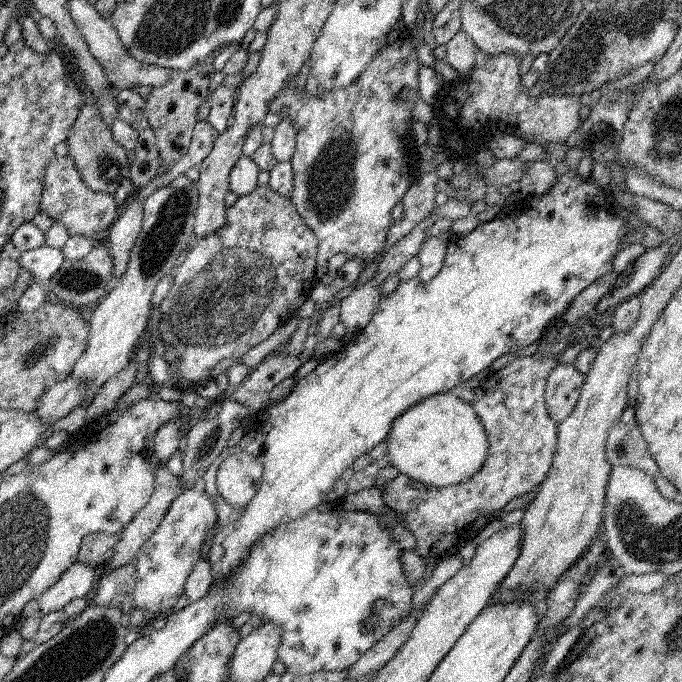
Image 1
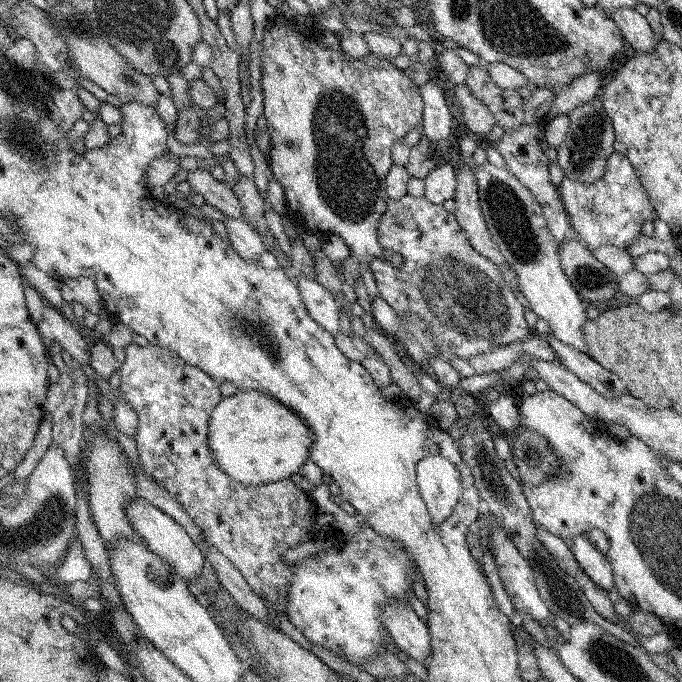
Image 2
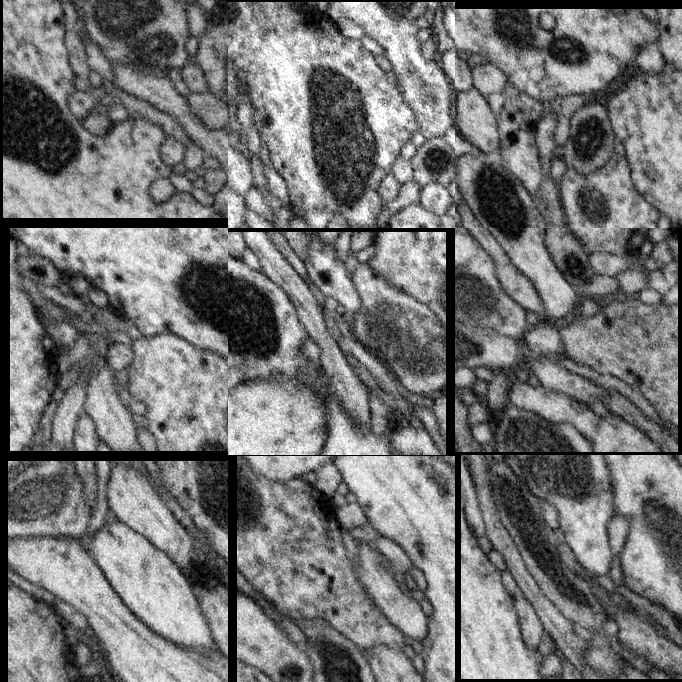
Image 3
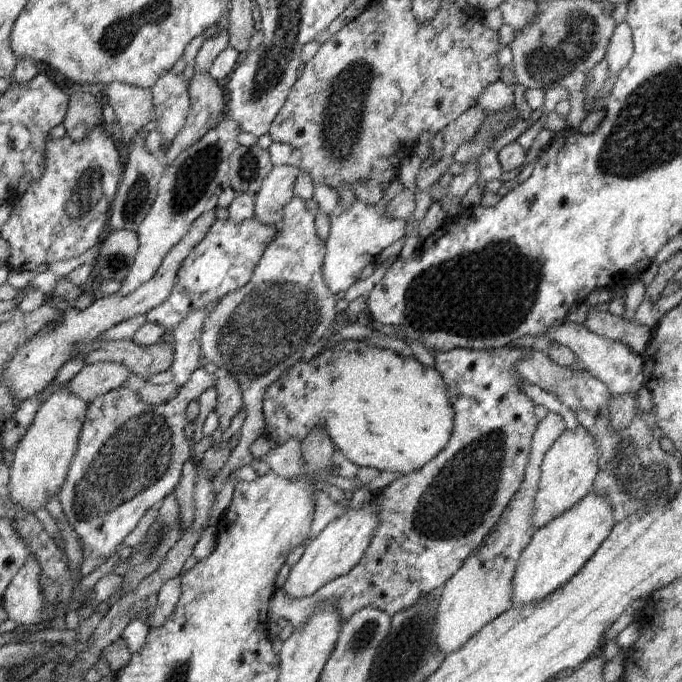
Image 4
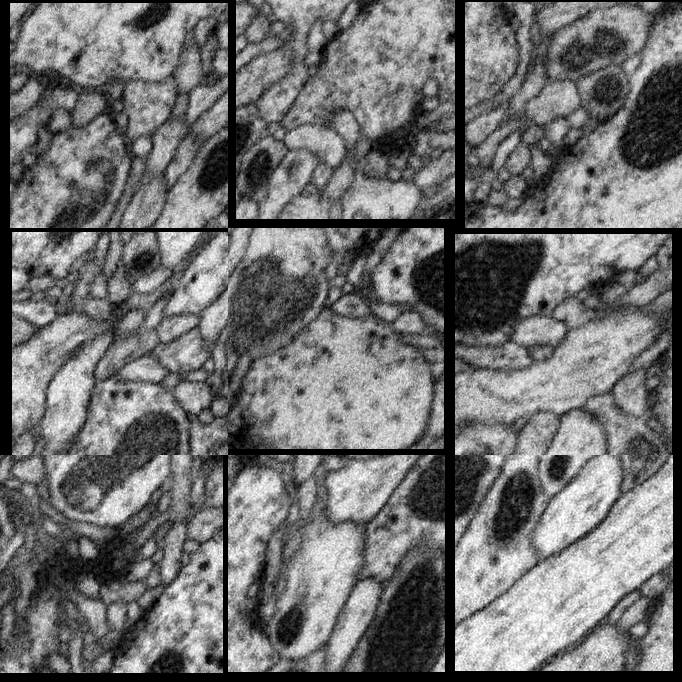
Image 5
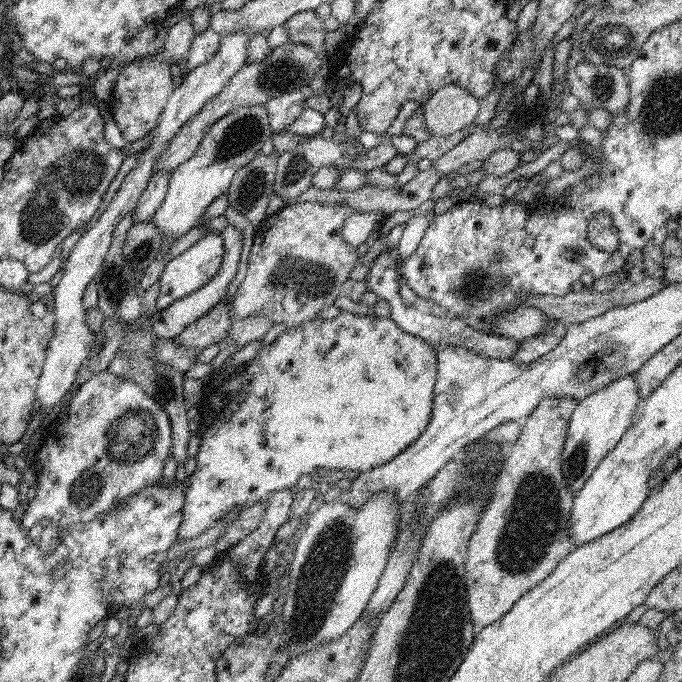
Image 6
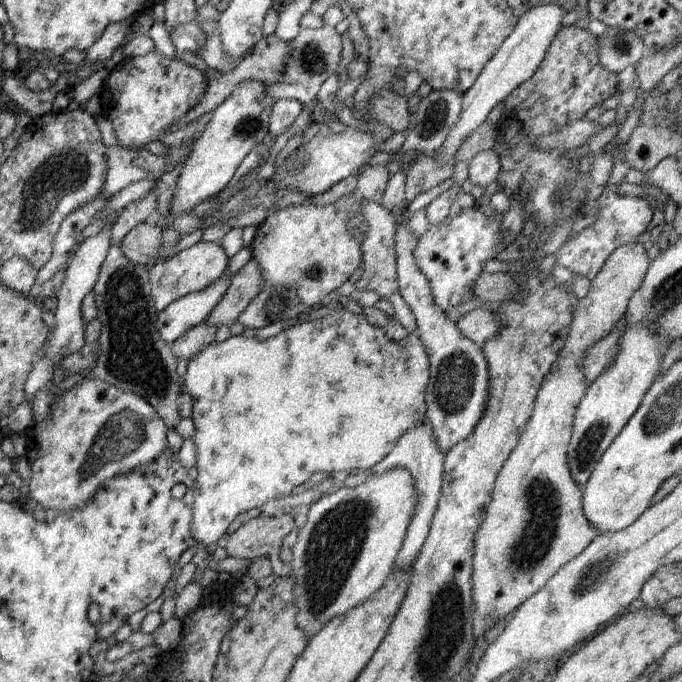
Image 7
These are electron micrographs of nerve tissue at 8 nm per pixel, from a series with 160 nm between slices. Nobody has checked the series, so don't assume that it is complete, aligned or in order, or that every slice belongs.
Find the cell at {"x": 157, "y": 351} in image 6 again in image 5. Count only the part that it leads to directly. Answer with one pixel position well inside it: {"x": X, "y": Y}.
{"x": 146, "y": 370}

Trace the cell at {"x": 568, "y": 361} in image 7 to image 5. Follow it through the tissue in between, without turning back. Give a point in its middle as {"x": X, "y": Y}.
{"x": 497, "y": 549}

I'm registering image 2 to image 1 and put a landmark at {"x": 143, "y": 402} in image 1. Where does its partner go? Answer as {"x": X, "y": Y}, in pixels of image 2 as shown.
{"x": 538, "y": 402}

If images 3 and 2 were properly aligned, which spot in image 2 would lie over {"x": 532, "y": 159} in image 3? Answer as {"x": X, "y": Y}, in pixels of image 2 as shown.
{"x": 532, "y": 151}

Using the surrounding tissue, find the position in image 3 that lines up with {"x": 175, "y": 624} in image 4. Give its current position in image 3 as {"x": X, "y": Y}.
{"x": 512, "y": 621}

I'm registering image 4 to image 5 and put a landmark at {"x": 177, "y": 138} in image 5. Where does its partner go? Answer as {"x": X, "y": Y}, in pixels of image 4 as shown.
{"x": 168, "y": 135}

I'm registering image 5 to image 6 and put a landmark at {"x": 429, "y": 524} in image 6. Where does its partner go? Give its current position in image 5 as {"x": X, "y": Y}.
{"x": 418, "y": 513}

